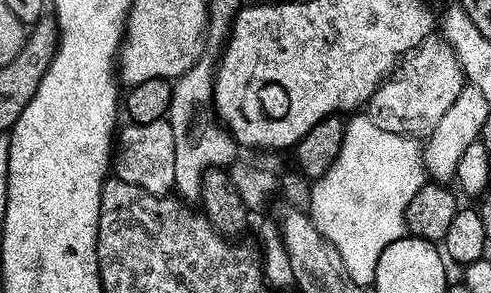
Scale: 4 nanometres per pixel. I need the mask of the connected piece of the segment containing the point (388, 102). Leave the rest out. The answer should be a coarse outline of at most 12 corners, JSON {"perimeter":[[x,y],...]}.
{"perimeter":[[424,39],[377,86],[379,129],[425,137],[466,86],[453,48]]}

